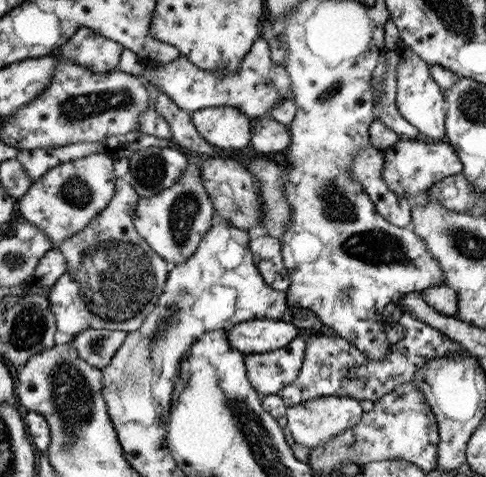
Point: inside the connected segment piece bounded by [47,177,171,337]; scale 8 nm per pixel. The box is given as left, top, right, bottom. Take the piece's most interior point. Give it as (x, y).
(112, 279)

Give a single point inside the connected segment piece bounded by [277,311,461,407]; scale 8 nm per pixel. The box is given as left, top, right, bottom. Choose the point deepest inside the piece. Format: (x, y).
(331, 366)

